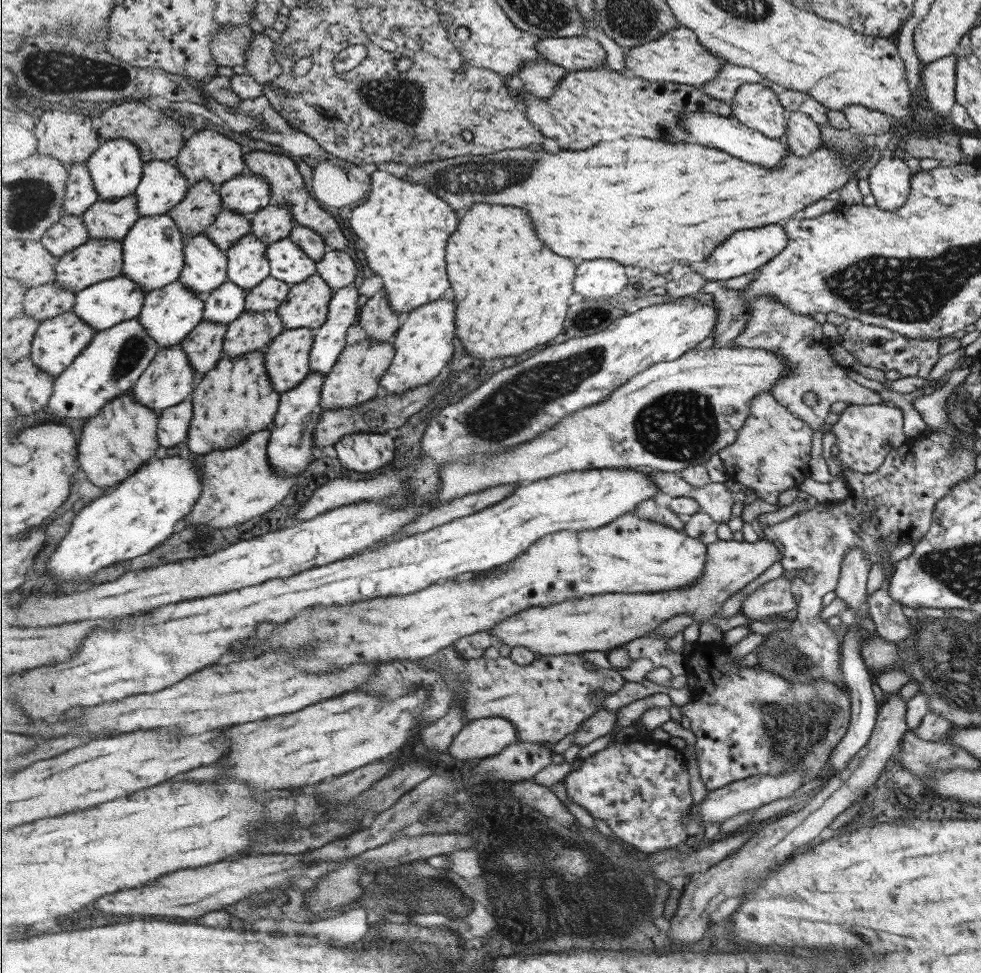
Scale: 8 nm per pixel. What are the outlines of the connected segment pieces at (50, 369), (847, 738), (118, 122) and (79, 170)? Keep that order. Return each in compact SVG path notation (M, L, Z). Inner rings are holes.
M73 310L48 318L40 324L35 335L31 358L41 370L58 377L91 344L96 333L96 328Z
M857 626L850 627L843 631L844 635L841 640L841 674L842 681L846 684L848 689L848 700L850 709L850 720L848 721L847 730L841 737L841 740L837 743L837 746L830 752L830 755L826 758L824 772L821 774L824 777L831 777L836 775L839 771L842 771L847 766L848 760L867 742L873 730L877 713L879 709L879 703L873 699L873 693L871 693L871 682L869 680L868 669L863 666L863 660L861 660L860 646L862 637L859 634Z
M128 100L122 105L113 104L111 108L106 109L101 115L98 131L100 132L103 141L116 138L131 139L131 142L134 142L142 150L142 158L144 162L152 160L173 161L186 145L186 139L183 138L183 134L185 134L185 125L175 120L174 117L171 118L171 116L163 114L161 108L158 110L155 104L145 102L140 103L135 100Z
M73 163L69 171L70 180L63 210L65 214L83 216L100 199L100 194L95 188L94 178L86 163Z

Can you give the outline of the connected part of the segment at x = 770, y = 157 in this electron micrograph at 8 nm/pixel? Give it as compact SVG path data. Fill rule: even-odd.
M693 111L680 118L680 125L688 132L687 143L703 145L727 151L753 164L764 167L776 167L790 151L784 140L775 140L763 136L758 130L745 126L737 117L726 117L711 111Z

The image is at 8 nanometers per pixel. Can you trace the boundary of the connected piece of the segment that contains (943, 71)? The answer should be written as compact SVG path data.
M955 52L933 62L926 63L920 72L926 100L936 112L949 115L954 101Z

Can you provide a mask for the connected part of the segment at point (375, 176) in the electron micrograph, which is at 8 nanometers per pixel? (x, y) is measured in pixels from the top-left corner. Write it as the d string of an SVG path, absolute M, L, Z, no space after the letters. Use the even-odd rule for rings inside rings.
M379 170L371 174L371 180L373 183L367 200L351 210L350 226L355 235L367 244L364 254L368 266L375 275L383 277L384 288L392 309L404 316L420 306L438 301L449 290L451 284L447 278L445 254L447 254L447 240L459 226L459 216L445 200L441 200L439 195L431 190L429 185L413 184L411 180L405 180L405 176L397 178L393 174Z

